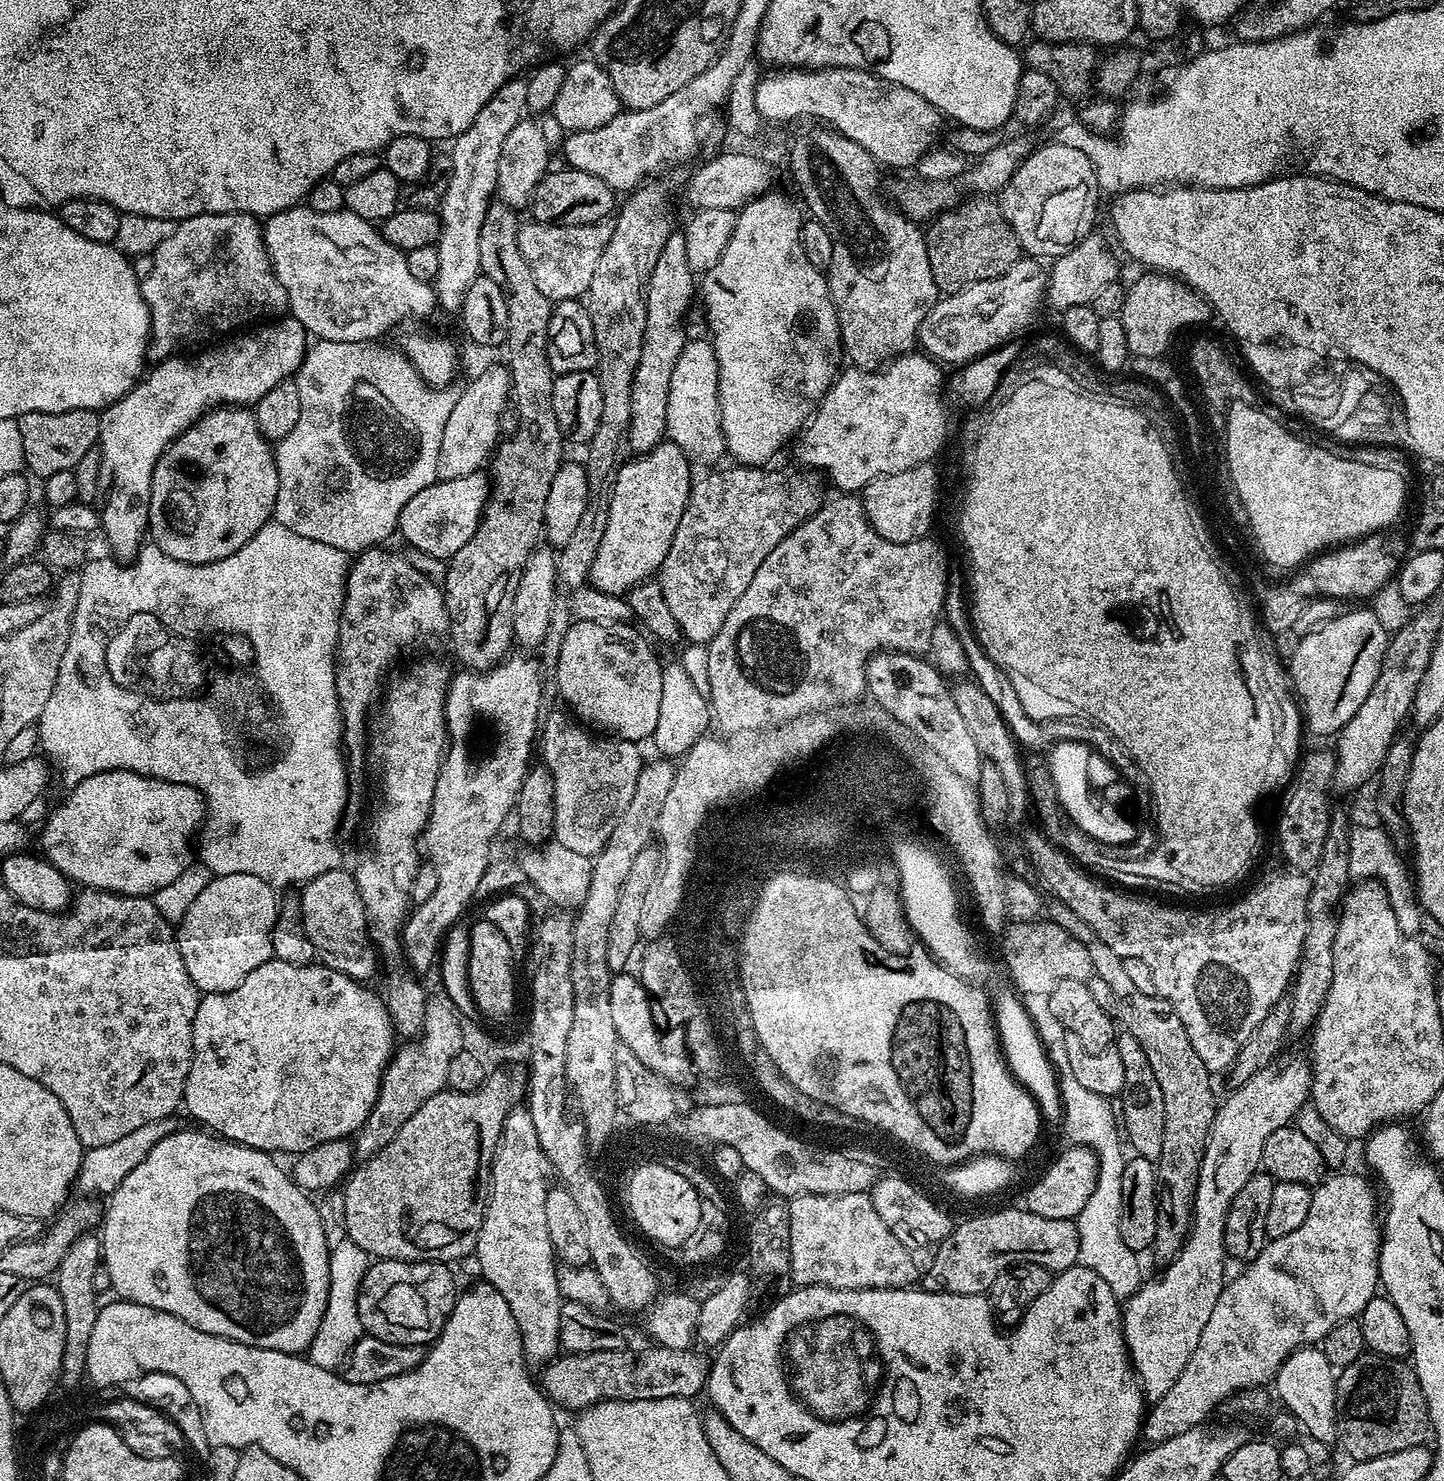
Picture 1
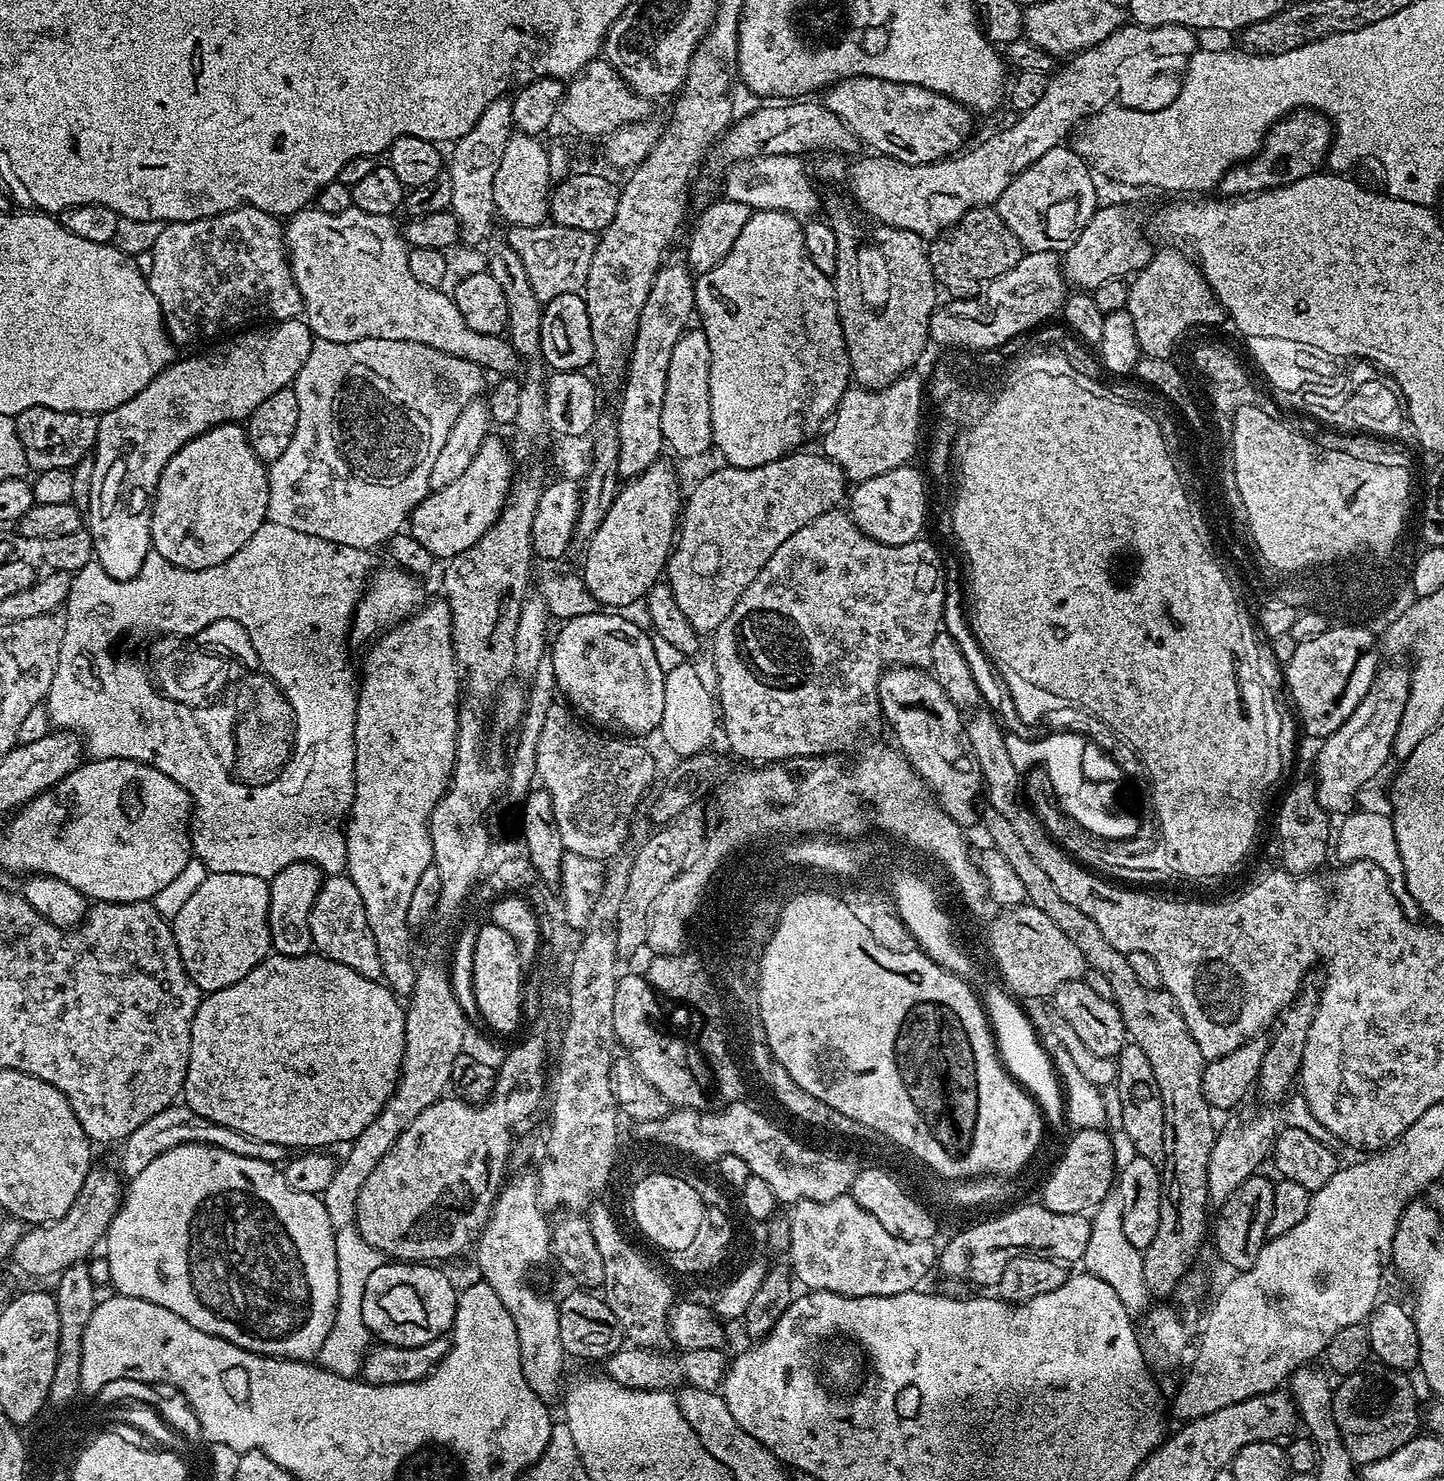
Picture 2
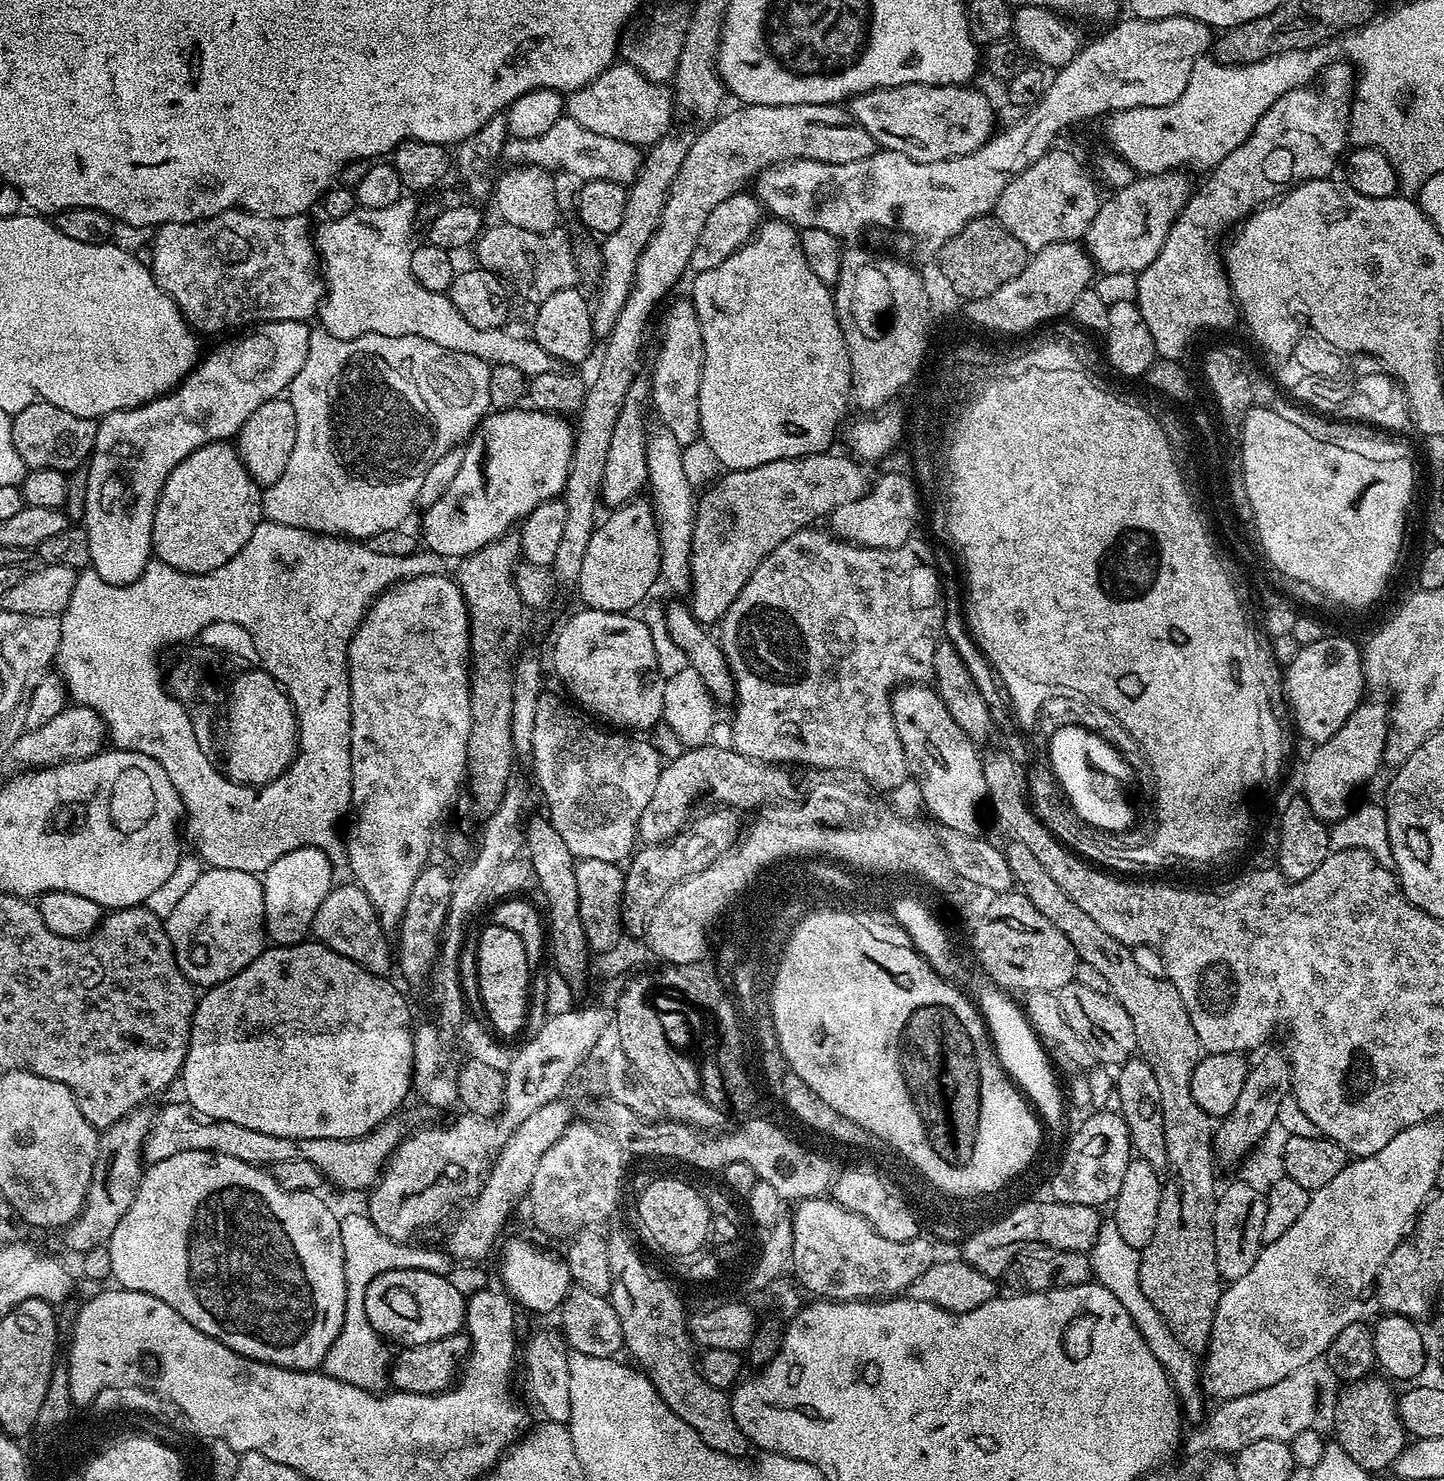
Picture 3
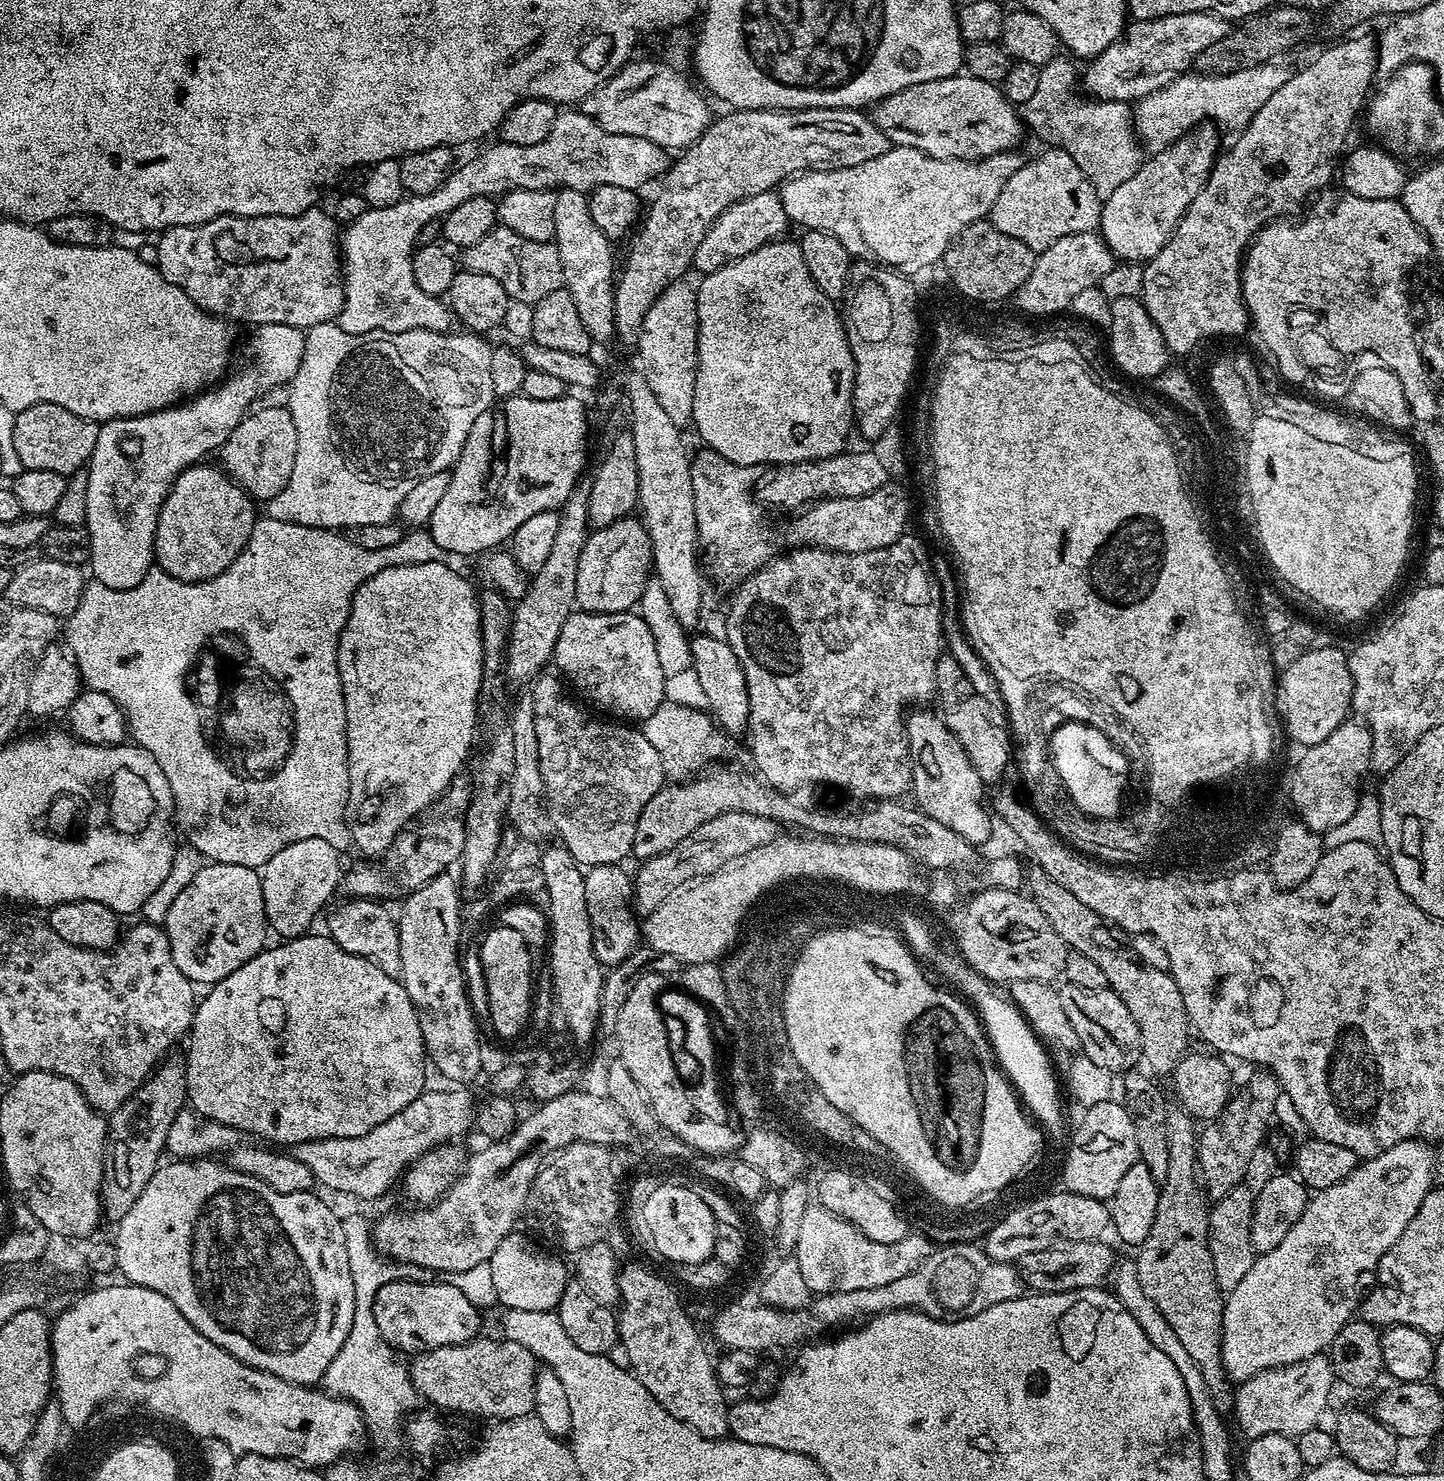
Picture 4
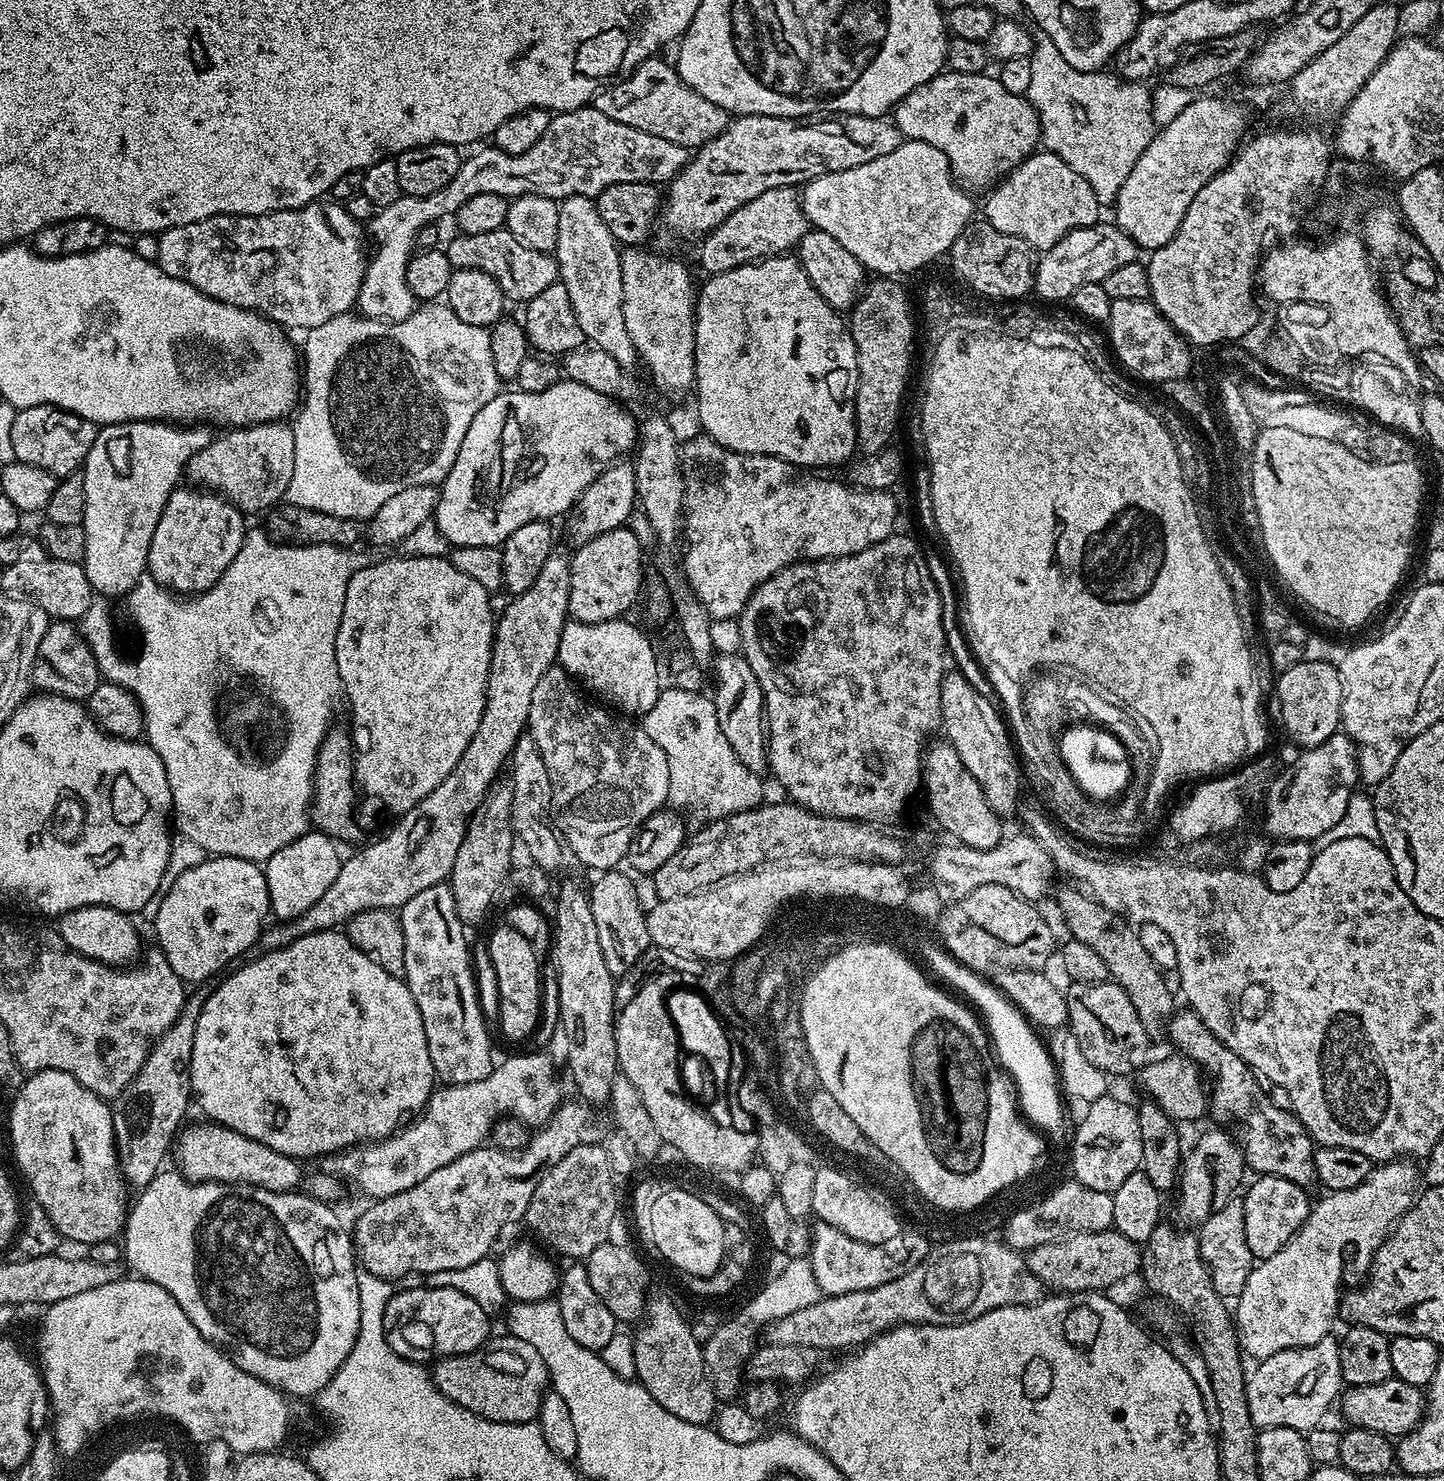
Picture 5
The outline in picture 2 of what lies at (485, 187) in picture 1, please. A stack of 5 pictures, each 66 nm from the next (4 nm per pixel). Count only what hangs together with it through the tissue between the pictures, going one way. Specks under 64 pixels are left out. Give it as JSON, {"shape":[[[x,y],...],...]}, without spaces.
{"shape":[[[500,96],[486,110],[482,110],[482,118],[462,139],[451,145],[450,163],[446,174],[452,183],[451,211],[460,224],[460,240],[468,244],[480,244],[484,235],[492,228],[492,220],[497,215],[494,204],[494,174],[502,161],[503,150],[514,133],[514,110],[508,96]]]}

